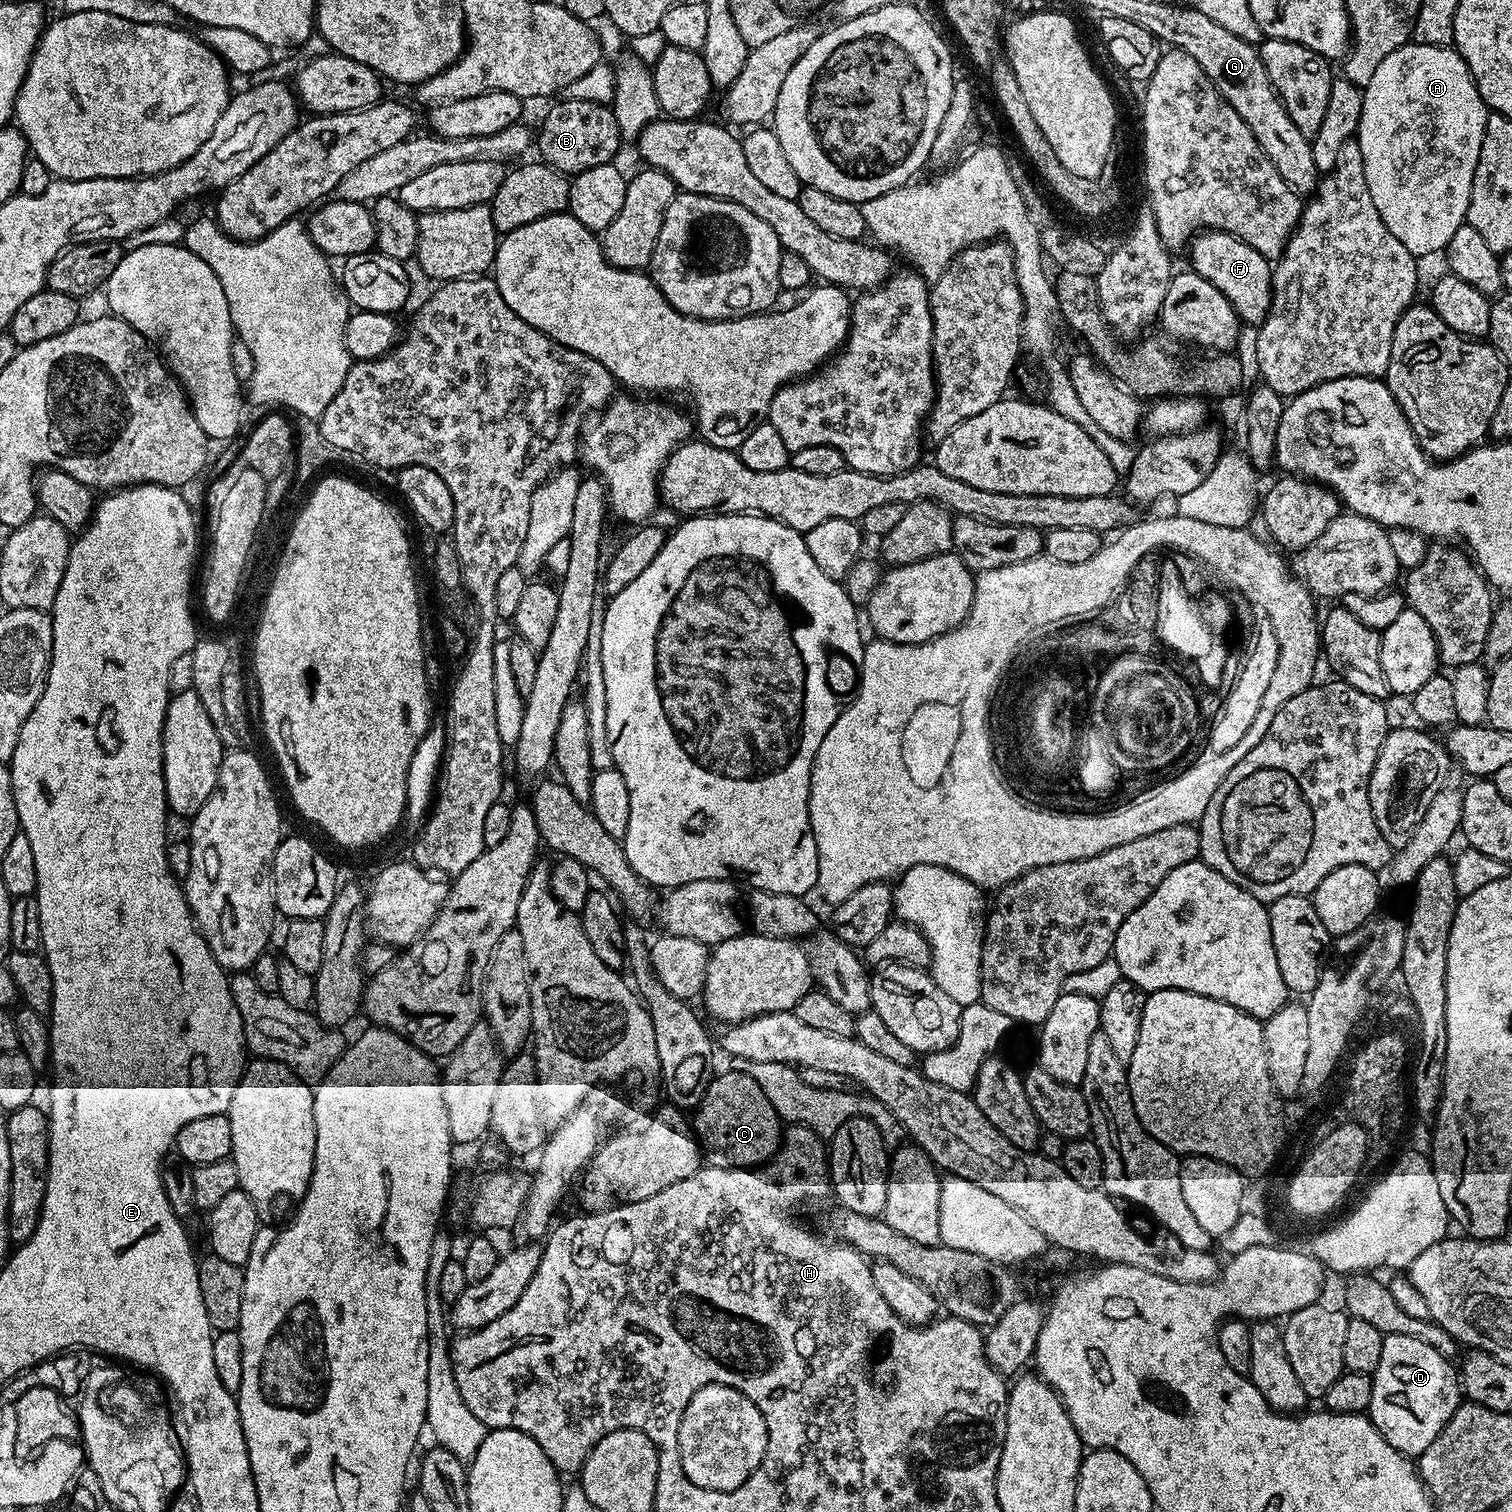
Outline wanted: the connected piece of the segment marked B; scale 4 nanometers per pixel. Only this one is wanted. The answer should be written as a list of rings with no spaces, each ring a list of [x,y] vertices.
[[[560,99],[545,114],[544,121],[540,124],[540,132],[538,128],[535,133],[534,148],[535,151],[540,151],[539,159],[565,174],[585,172],[594,166],[613,163],[622,151],[622,141],[611,107],[598,102]]]

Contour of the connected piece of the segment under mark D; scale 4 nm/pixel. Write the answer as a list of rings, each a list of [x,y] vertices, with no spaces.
[[[1397,1332],[1385,1335],[1382,1342],[1382,1359],[1378,1362],[1378,1370],[1371,1375],[1372,1393],[1366,1415],[1380,1431],[1382,1438],[1386,1438],[1386,1442],[1403,1456],[1419,1458],[1426,1446],[1430,1446],[1430,1442],[1434,1442],[1434,1438],[1442,1434],[1442,1426],[1446,1426],[1446,1422],[1450,1422],[1452,1415],[1460,1408],[1462,1389],[1457,1369],[1452,1363],[1449,1357],[1438,1354],[1434,1346],[1422,1342],[1422,1338],[1410,1338],[1410,1334]]]

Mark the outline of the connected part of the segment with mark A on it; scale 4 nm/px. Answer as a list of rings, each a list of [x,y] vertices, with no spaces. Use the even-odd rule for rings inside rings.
[[[1415,42],[1404,44],[1379,64],[1374,78],[1370,78],[1370,82],[1364,87],[1362,118],[1354,139],[1362,150],[1362,166],[1366,166],[1366,186],[1370,186],[1370,198],[1374,198],[1374,207],[1378,210],[1382,222],[1386,222],[1386,230],[1390,230],[1390,234],[1394,234],[1394,238],[1398,238],[1398,242],[1402,242],[1402,246],[1406,246],[1406,250],[1410,250],[1412,256],[1423,258],[1431,252],[1443,253],[1445,246],[1450,242],[1450,237],[1454,235],[1454,230],[1458,230],[1458,226],[1467,221],[1470,190],[1474,186],[1474,170],[1478,166],[1478,154],[1482,150],[1482,138],[1486,134],[1489,115],[1490,109],[1484,103],[1482,94],[1478,94],[1478,86],[1466,62],[1452,46],[1439,48]]]

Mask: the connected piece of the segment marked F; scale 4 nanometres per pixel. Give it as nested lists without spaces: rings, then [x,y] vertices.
[[[1205,230],[1190,244],[1192,252],[1191,271],[1206,278],[1230,302],[1245,324],[1259,325],[1268,316],[1272,305],[1272,269],[1273,265],[1254,246],[1246,246],[1236,236],[1225,232]]]

